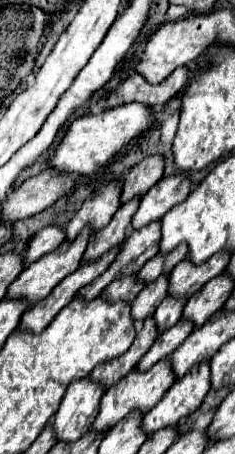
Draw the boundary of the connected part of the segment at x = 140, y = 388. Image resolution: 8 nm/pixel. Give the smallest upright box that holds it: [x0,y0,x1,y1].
[93,359,175,431]

